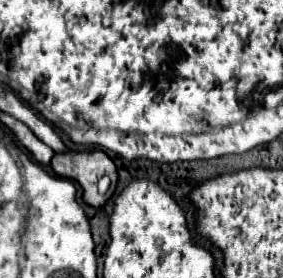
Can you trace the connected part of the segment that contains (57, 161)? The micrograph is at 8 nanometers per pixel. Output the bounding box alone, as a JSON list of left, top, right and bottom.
[51,150,117,208]

